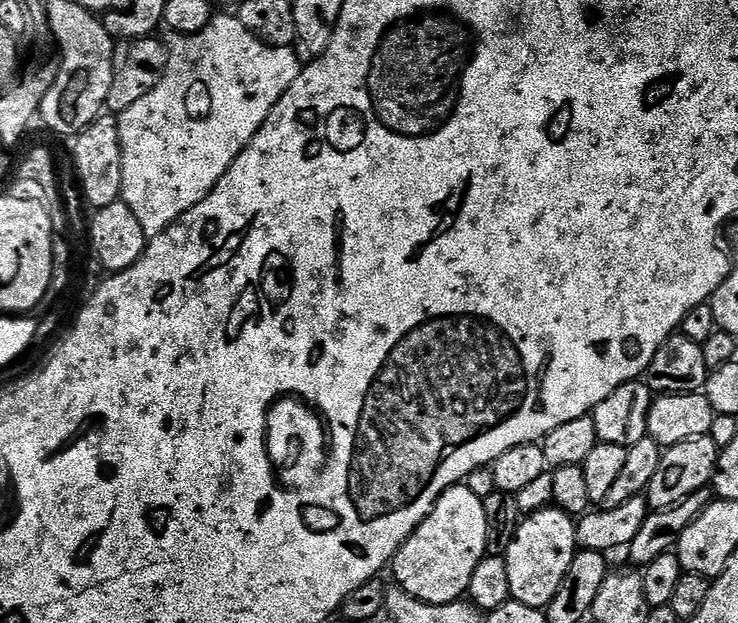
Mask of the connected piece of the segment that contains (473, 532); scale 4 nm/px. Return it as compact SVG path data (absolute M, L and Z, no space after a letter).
M463 483L447 488L438 498L434 510L410 534L410 538L398 550L394 561L396 568L395 583L406 589L414 598L427 604L445 604L461 599L464 591L474 584L474 570L478 570L478 562L482 562L487 553L486 546L486 510L484 501L473 494Z

